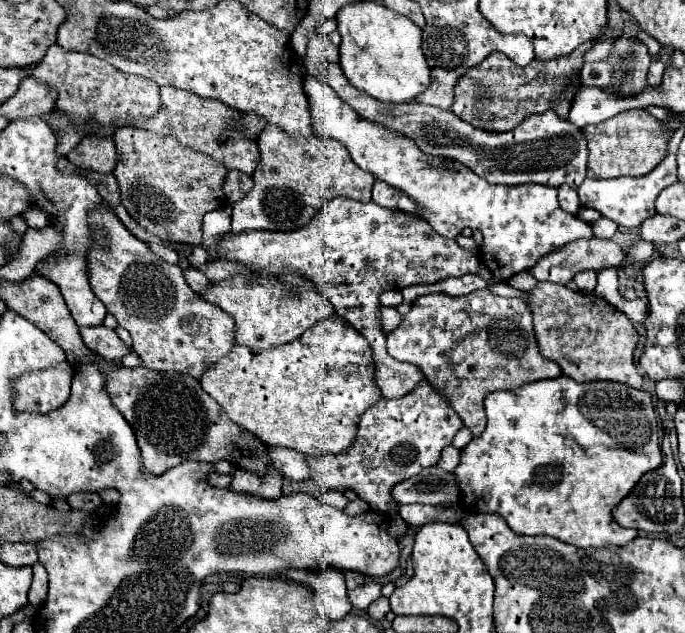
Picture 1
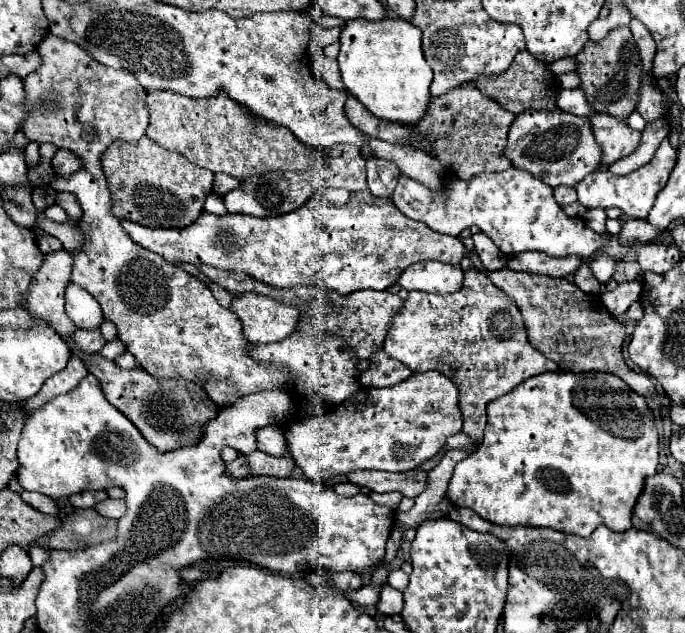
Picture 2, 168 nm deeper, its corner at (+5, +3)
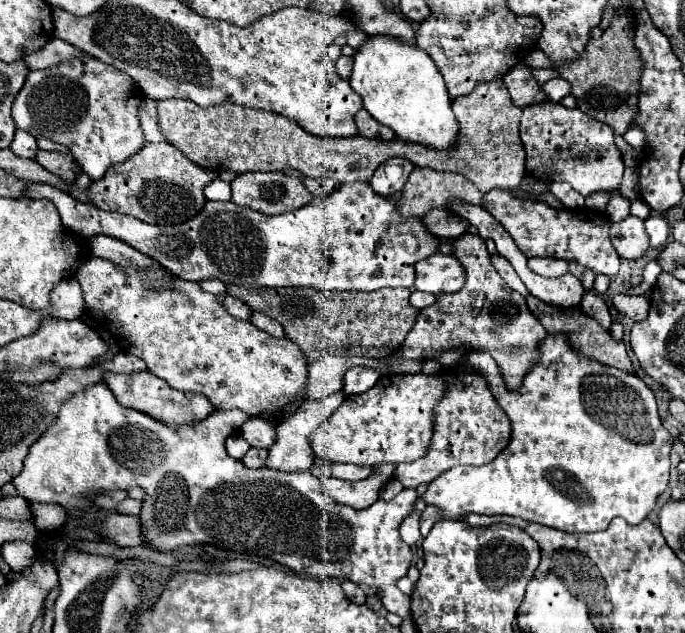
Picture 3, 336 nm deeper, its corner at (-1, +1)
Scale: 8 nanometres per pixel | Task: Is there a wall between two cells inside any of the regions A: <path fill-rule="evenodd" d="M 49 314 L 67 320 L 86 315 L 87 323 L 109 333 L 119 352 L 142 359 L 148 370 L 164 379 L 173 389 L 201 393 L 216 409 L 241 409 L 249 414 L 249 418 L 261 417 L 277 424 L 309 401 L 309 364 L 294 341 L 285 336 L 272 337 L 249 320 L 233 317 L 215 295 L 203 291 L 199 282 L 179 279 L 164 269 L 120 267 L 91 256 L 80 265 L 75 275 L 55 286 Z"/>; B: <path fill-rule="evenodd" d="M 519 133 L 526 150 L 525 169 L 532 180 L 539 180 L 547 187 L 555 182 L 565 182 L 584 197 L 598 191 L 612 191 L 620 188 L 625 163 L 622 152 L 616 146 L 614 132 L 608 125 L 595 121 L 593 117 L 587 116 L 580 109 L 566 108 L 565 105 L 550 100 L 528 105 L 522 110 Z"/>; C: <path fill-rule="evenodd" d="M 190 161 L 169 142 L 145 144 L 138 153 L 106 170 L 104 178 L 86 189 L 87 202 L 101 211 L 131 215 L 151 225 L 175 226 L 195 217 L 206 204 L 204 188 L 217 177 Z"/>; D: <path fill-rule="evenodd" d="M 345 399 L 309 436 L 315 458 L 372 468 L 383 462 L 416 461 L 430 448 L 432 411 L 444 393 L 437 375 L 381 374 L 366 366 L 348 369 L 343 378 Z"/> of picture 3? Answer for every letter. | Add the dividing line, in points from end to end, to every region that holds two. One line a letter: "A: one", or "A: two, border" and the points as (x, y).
A: two, border (75, 275), (83, 296), (83, 314)
B: one
C: one
D: two, border (382, 375), (368, 390), (346, 395)

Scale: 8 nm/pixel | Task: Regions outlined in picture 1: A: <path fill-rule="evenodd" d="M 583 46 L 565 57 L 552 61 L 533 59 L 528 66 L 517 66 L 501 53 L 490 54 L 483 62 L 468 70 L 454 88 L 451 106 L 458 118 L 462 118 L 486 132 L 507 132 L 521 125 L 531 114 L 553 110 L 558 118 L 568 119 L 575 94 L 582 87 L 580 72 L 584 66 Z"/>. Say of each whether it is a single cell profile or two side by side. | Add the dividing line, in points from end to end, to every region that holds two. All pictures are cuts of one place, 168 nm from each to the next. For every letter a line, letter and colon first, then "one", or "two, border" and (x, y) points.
A: one

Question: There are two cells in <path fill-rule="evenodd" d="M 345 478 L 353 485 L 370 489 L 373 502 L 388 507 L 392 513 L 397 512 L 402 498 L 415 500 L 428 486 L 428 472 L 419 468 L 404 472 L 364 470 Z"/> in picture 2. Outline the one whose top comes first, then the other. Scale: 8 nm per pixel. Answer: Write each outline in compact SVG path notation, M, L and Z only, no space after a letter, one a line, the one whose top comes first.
M416 468L404 472L364 470L345 475L346 481L375 493L397 492L415 500L428 486L428 472Z
M372 492L369 494L369 497L372 498L373 502L376 502L376 505L381 505L388 507L392 513L397 512L399 503L402 501L403 495L397 494L397 492L390 493L375 493Z

